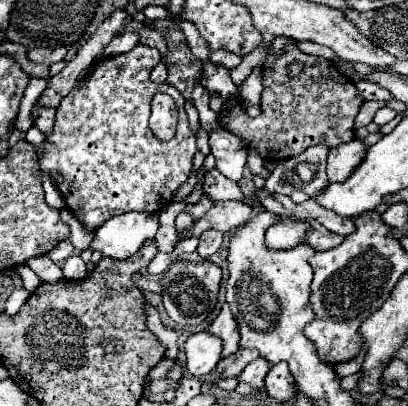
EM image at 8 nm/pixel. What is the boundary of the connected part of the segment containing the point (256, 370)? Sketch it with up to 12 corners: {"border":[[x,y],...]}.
{"border":[[257,358],[245,366],[239,382],[263,390],[269,362]]}

